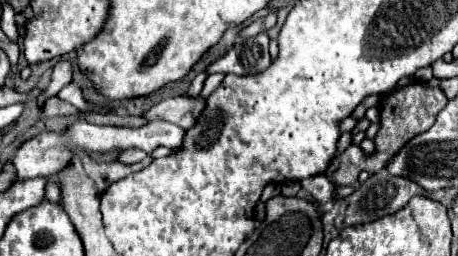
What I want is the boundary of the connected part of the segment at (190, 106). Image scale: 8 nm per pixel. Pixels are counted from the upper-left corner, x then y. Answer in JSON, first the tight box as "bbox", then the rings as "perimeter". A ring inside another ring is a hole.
{"bbox":[142,96,204,130],"perimeter":[[[176,96],[168,98],[156,106],[152,106],[148,112],[142,114],[148,122],[152,120],[166,120],[172,122],[184,130],[194,126],[198,122],[200,112],[204,110],[204,100],[202,98],[188,98],[188,96]]]}

